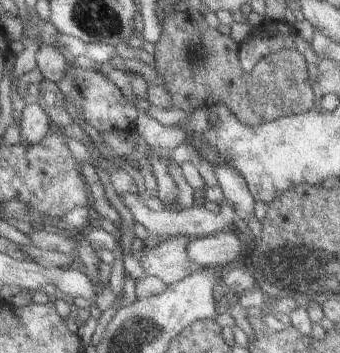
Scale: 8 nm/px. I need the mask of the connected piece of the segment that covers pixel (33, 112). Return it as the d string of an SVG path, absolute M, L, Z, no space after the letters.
M31 98L27 101L23 112L21 112L19 127L20 142L23 142L26 147L39 144L45 138L45 135L49 133L48 116L43 112L37 99Z

